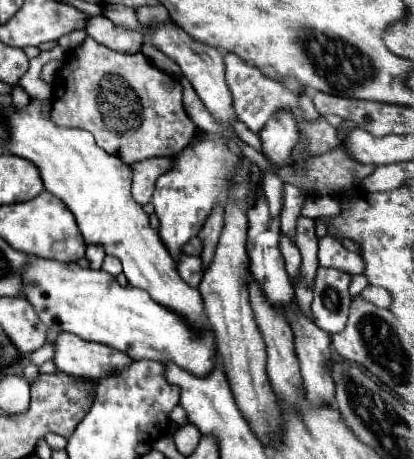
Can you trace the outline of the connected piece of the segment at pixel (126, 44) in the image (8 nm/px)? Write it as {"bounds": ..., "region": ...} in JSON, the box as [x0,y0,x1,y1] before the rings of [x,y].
{"bounds":[86,16,144,54],"region":[[[92,16],[88,20],[86,32],[98,40],[100,44],[116,50],[116,52],[126,52],[126,54],[136,54],[142,50],[144,44],[144,34],[140,30],[130,30],[124,26],[114,26],[108,18],[104,16]]]}

